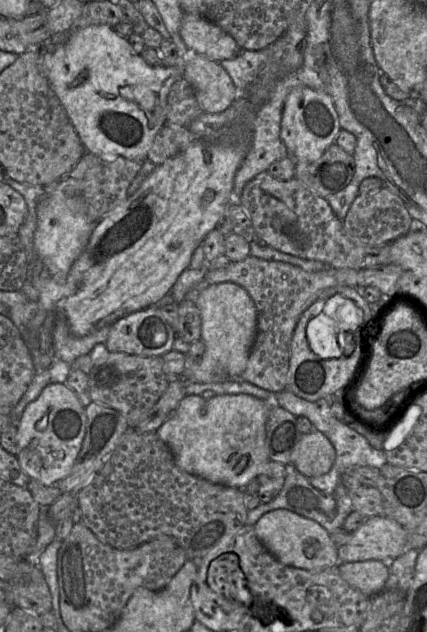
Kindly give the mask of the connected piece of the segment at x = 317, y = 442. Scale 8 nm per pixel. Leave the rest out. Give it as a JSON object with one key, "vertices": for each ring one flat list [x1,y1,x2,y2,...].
{"vertices":[[320,431,302,434,291,454,291,465,306,477,318,477,329,472,335,462,335,448]]}

